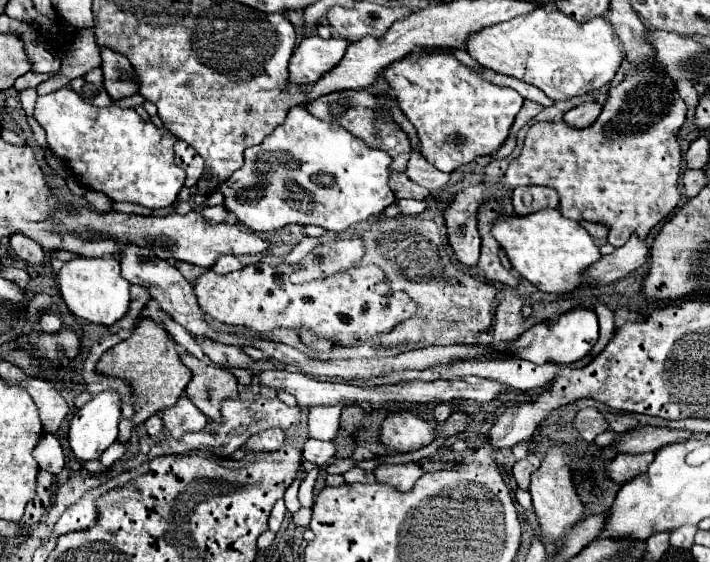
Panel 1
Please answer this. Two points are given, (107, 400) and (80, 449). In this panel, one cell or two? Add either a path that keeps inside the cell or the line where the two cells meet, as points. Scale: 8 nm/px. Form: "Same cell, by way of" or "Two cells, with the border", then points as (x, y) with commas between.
Same cell, by way of (93, 423)

